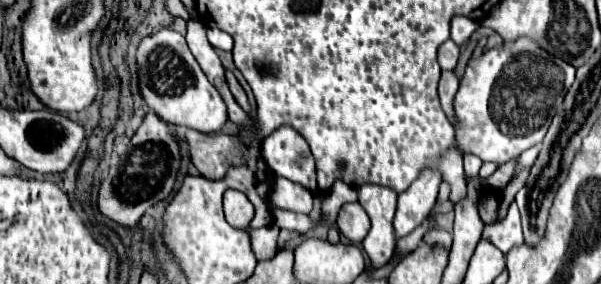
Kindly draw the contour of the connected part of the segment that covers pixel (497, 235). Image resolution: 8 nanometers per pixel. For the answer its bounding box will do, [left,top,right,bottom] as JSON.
[482,201,524,254]

